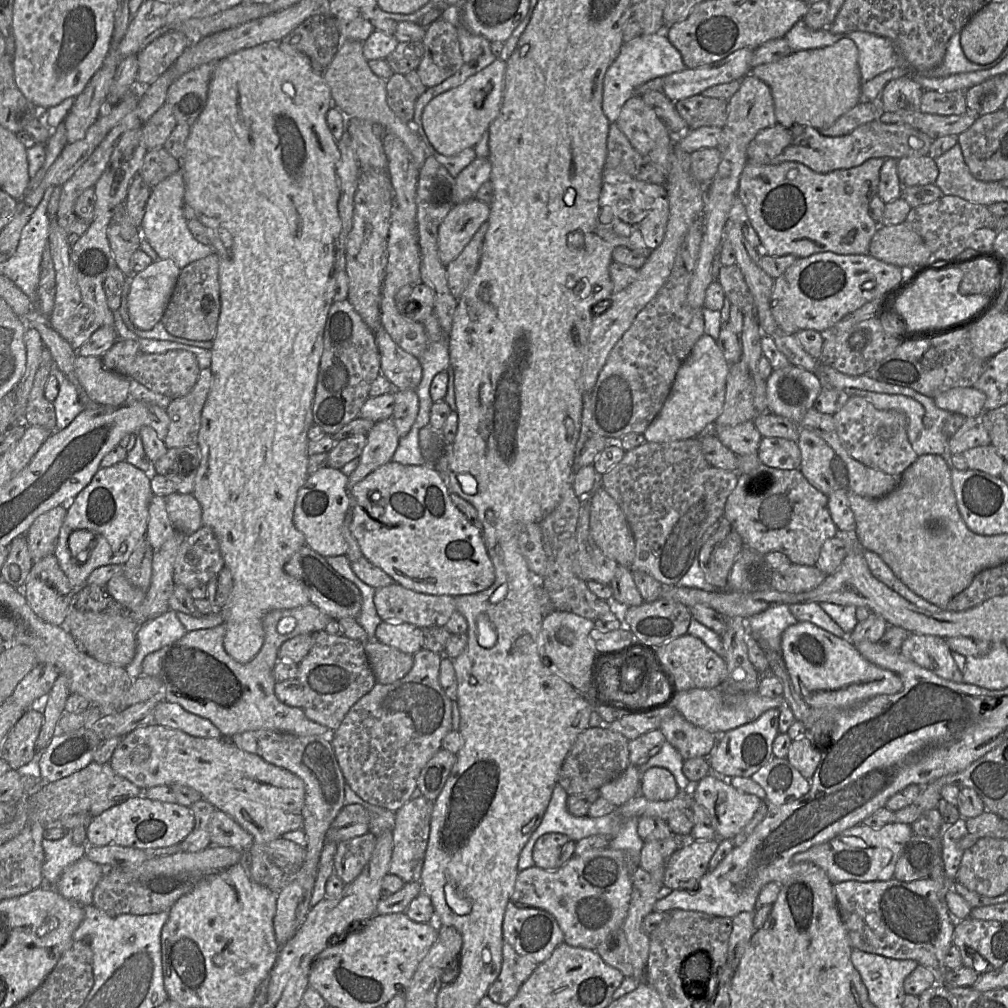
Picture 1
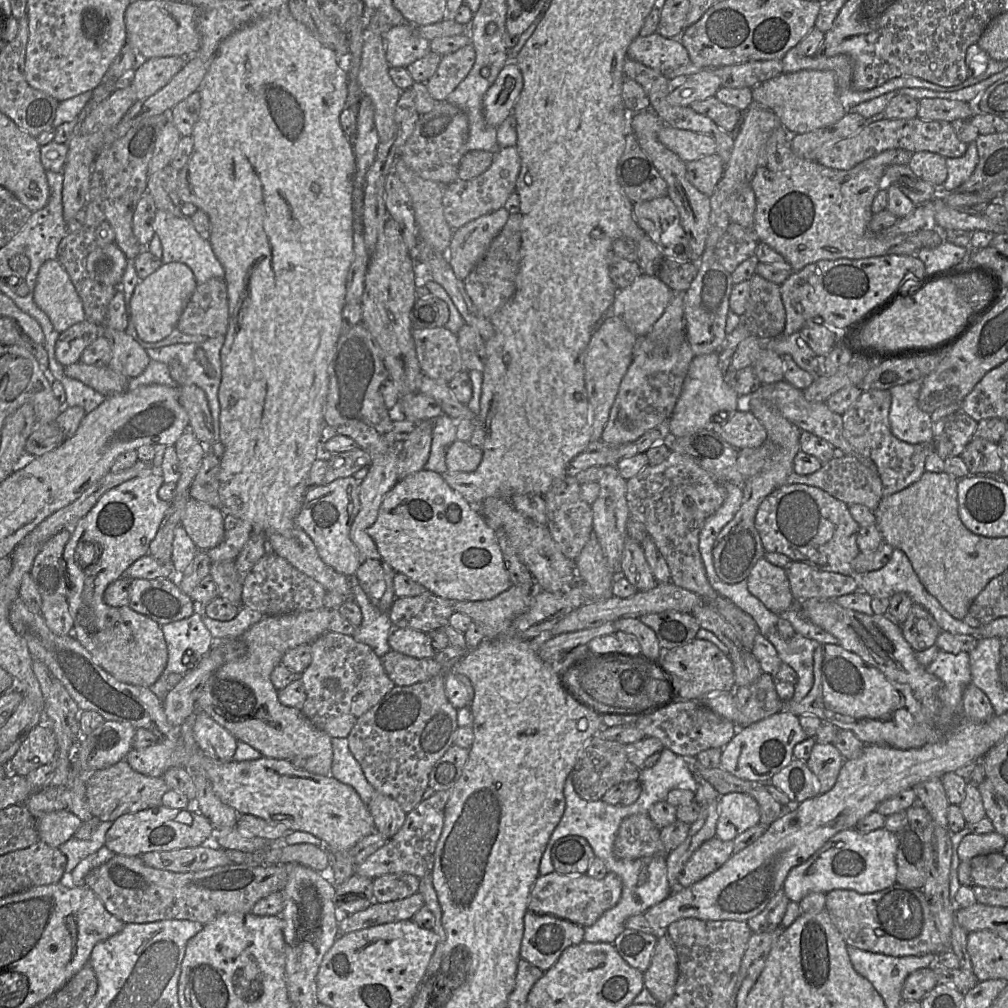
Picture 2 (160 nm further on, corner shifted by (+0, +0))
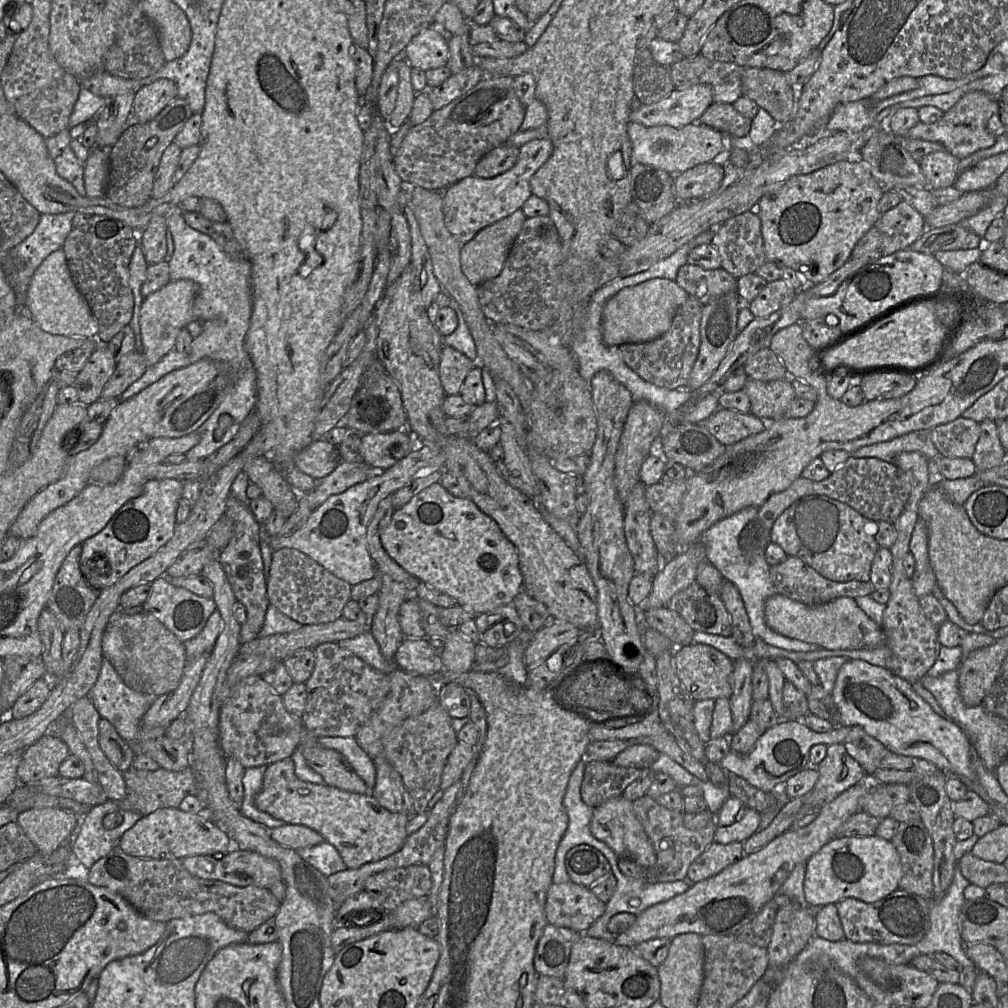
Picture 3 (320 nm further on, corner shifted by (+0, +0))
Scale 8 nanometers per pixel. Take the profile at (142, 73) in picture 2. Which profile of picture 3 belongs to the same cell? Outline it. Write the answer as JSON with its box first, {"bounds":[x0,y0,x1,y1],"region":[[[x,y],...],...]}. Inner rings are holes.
{"bounds":[133,78,177,123],"region":[[[161,78],[142,86],[134,94],[133,122],[146,123],[151,121],[176,97],[177,86],[170,79]]]}

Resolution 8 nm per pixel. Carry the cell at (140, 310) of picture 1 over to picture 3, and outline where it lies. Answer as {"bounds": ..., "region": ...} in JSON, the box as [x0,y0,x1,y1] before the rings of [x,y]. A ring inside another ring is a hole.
{"bounds":[140,279,197,367],"region":[[[187,279],[171,280],[156,292],[144,297],[140,309],[140,328],[144,345],[142,353],[148,367],[157,364],[167,353],[174,350],[177,336],[181,329],[195,320],[193,314],[197,285]]]}

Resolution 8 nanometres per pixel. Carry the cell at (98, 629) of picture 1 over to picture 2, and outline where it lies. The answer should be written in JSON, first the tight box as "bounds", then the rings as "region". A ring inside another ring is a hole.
{"bounds":[63,473,172,688],"region":[[[153,473],[133,478],[105,492],[95,506],[72,527],[70,539],[63,551],[69,583],[66,600],[74,623],[72,636],[90,652],[95,662],[114,678],[120,682],[147,688],[151,688],[159,680],[168,661],[167,644],[161,625],[128,606],[111,607],[105,603],[103,596],[106,588],[122,578],[130,565],[148,555],[150,543],[172,505],[158,495],[158,490],[164,483],[161,475]],[[84,546],[86,551],[91,551],[82,559]]]}

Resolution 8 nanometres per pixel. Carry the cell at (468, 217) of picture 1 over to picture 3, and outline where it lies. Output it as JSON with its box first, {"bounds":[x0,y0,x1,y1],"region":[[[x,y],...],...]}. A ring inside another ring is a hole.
{"bounds":[460,209,526,286],"region":[[[518,209],[511,215],[481,229],[470,241],[462,245],[460,251],[461,269],[471,284],[478,286],[501,273],[526,218],[522,209]]]}

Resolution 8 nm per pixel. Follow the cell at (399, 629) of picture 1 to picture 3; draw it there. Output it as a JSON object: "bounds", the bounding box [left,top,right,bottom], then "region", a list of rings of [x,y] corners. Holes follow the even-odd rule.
{"bounds":[394,637,444,677],"region":[[[405,637],[394,660],[403,671],[424,677],[435,676],[444,669],[441,656],[426,639]]]}

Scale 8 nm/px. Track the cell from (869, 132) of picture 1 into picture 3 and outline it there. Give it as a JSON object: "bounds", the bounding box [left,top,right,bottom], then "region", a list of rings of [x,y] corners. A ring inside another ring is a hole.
{"bounds":[904,91,998,160],"region":[[[982,91],[968,92],[938,121],[931,124],[918,122],[904,138],[939,142],[945,151],[960,160],[981,149],[990,148],[996,143],[996,136],[988,130],[988,121],[997,111],[997,105],[998,97]]]}

